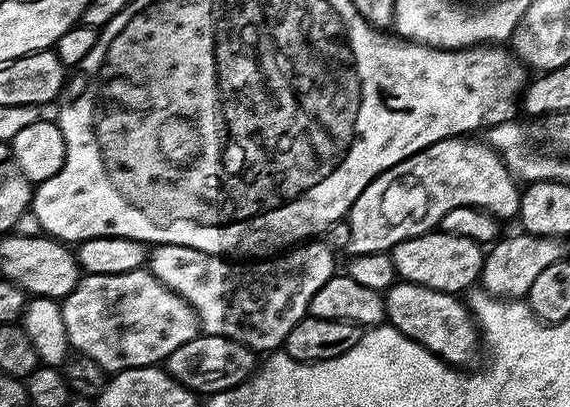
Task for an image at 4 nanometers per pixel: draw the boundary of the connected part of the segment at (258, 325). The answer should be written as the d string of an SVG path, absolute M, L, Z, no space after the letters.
M308 239L288 248L282 255L259 259L254 264L224 259L220 254L197 251L193 247L155 245L149 253L149 272L165 288L172 289L177 296L185 299L185 303L189 303L200 319L202 332L233 339L256 351L275 351L282 346L289 331L297 327L300 319L308 316L307 308L313 295L317 295L317 291L321 291L321 287L325 287L325 283L336 276L335 256L336 250L323 239Z

